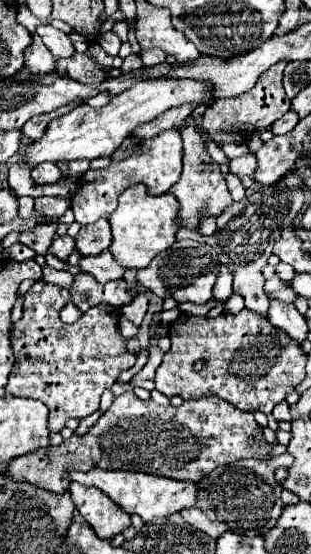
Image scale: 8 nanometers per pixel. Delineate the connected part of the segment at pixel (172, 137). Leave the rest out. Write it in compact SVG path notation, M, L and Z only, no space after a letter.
M171 129L171 131L163 131L161 135L157 135L155 139L145 141L139 151L135 155L131 155L125 161L119 163L111 163L105 169L99 171L87 171L83 175L83 183L93 183L93 193L75 193L71 199L71 207L75 213L75 221L79 225L89 225L95 223L97 219L107 219L111 211L115 211L117 207L117 197L135 183L145 183L149 193L153 195L161 195L167 193L181 175L181 157L183 157L183 141L181 141L181 133Z

